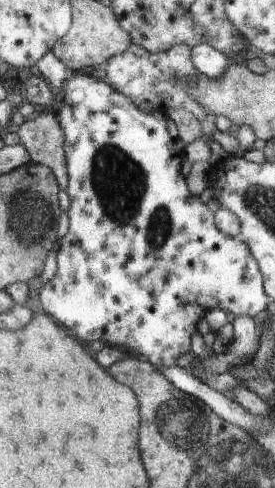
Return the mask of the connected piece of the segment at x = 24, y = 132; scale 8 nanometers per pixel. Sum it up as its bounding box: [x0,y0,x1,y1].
[17,110,68,191]

